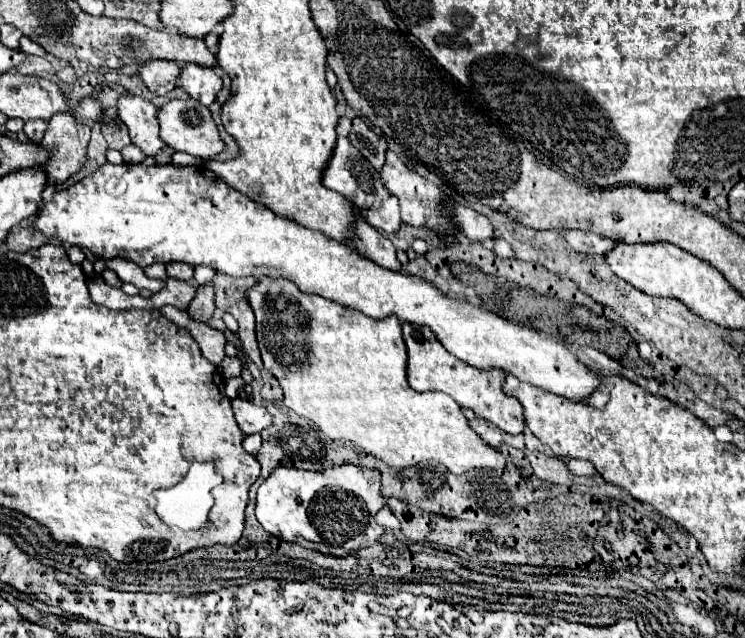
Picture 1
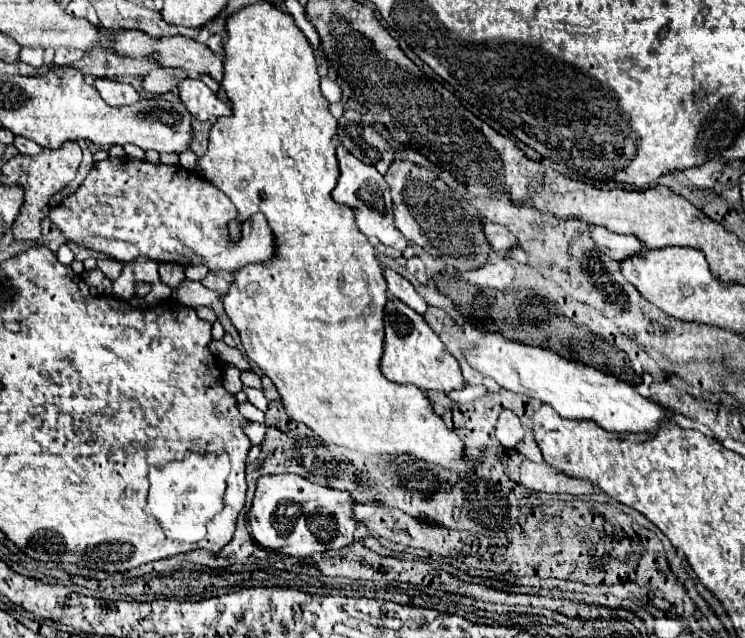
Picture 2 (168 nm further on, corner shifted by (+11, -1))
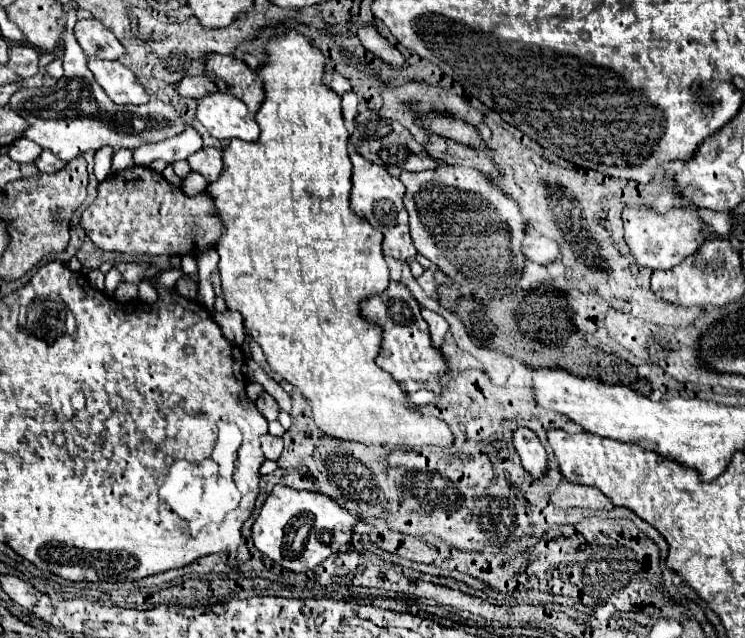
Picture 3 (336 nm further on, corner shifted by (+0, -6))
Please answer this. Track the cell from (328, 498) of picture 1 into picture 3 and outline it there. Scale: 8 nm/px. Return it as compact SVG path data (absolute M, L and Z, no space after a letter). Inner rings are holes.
M274 487L252 525L252 539L266 557L294 573L300 573L314 569L326 557L338 553L340 545L352 539L356 523L358 519L344 511L344 507L336 505L336 499L292 487Z

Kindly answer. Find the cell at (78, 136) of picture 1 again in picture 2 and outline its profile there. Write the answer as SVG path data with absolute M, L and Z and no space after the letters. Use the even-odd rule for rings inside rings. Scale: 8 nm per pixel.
M65 142L65 146L61 146L61 150L43 150L37 156L17 154L15 158L5 162L3 174L1 174L1 184L3 186L19 186L25 192L25 200L23 200L21 210L11 228L11 234L17 242L39 240L41 220L49 212L49 200L75 178L79 164L81 164L81 148L75 142Z

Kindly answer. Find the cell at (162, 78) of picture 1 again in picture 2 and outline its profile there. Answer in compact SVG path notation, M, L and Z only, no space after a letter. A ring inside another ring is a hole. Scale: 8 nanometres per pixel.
M155 68L151 70L145 78L143 78L143 88L151 94L165 94L165 92L173 92L177 88L177 84L187 78L189 74L185 70L177 70L177 68Z

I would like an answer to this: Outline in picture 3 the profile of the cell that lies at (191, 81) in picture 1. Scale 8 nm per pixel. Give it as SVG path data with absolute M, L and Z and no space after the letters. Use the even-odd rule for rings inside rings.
M216 91L212 95L204 95L198 101L196 117L212 137L222 141L230 141L234 137L256 141L260 135L260 129L246 105L230 93Z

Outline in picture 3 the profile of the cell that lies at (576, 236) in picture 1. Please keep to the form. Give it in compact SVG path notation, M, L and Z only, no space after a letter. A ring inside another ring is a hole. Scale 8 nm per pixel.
M650 205L624 207L622 221L624 221L624 241L628 243L628 249L632 251L636 263L642 263L642 267L648 267L652 271L672 269L704 243L704 235L702 235L704 231L710 233L714 231L692 211L674 209L668 213L656 213L654 207Z

